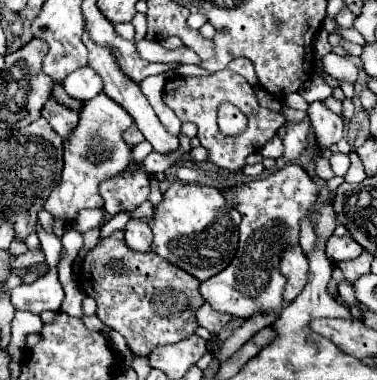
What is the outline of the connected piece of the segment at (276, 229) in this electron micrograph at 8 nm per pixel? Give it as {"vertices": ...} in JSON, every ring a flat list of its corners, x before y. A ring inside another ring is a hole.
{"vertices":[[286,164,274,170,268,178,250,180,246,184,230,186,222,192,226,204,242,214,240,242,234,260,220,274,200,284,200,294,218,312,252,318,254,314,278,312,282,308,282,294,286,278,280,272,280,260,286,248,300,240,300,220,312,214,312,206,320,198,320,188,298,164]]}

